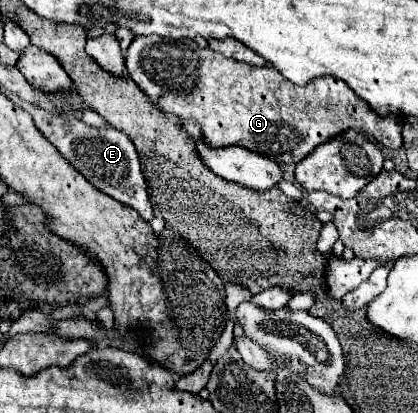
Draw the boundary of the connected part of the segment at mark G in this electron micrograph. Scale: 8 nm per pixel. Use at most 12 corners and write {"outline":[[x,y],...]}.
{"outline":[[136,36],[130,78],[210,146],[300,162],[346,130],[402,148],[336,78],[294,86],[194,40]]}

